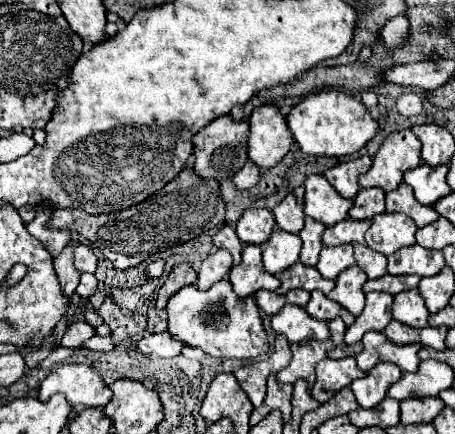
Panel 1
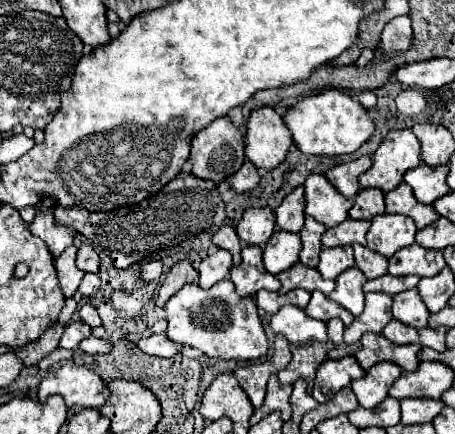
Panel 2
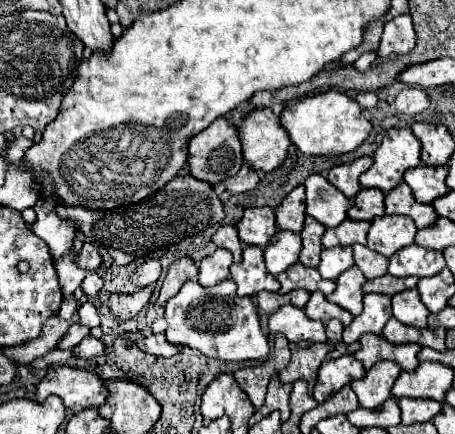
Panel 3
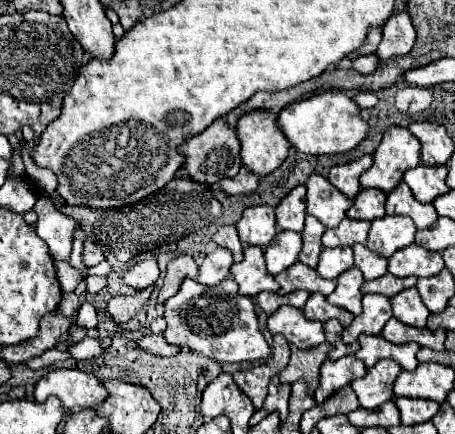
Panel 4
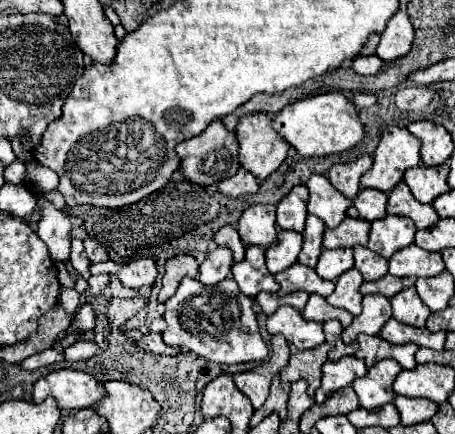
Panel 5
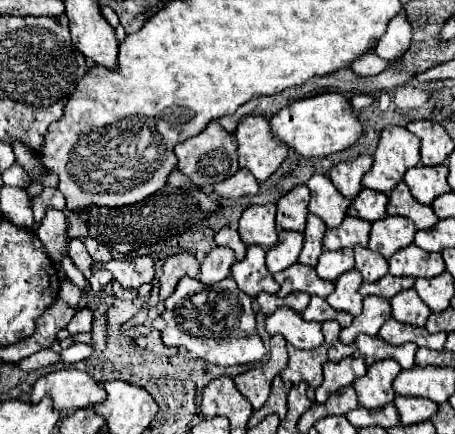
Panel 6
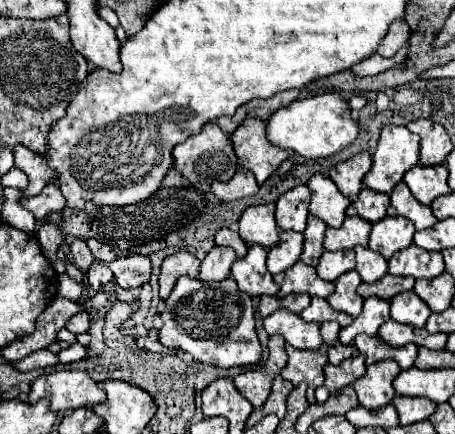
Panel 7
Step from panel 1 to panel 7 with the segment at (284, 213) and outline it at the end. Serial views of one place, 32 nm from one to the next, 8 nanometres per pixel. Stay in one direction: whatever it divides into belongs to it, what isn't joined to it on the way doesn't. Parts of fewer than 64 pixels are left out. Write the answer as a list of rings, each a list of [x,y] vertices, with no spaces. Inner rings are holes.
[[[296,186],[296,188],[288,190],[276,202],[278,226],[282,230],[304,232],[306,218],[308,218],[308,204],[310,204],[310,192],[308,192],[306,186]]]

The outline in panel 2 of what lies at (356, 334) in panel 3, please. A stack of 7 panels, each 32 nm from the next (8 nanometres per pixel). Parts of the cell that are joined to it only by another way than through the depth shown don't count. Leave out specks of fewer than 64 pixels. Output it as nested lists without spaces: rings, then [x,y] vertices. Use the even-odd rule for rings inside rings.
[[[382,292],[366,294],[366,306],[360,316],[344,332],[344,342],[354,344],[366,332],[382,332],[384,326],[392,320],[392,296]]]

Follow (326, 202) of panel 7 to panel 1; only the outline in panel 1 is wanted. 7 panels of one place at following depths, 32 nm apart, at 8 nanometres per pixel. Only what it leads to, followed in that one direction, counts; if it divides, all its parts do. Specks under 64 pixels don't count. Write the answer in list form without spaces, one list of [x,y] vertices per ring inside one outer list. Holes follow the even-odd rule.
[[[308,176],[304,182],[304,214],[332,226],[344,218],[348,218],[348,210],[352,208],[352,200],[342,198],[324,176]]]

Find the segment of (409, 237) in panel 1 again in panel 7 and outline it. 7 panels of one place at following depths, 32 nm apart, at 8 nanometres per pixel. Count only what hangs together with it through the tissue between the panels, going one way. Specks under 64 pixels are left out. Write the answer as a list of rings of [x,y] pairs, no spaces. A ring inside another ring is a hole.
[[[386,216],[380,222],[372,224],[370,232],[370,250],[382,254],[386,260],[392,258],[398,250],[404,250],[412,244],[416,228],[410,220],[400,216]]]

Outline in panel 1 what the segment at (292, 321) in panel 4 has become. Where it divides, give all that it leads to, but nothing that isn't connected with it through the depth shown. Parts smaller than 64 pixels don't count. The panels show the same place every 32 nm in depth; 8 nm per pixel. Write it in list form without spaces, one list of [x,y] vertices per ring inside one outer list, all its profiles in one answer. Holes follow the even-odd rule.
[[[284,306],[278,314],[272,316],[272,328],[276,334],[284,334],[288,344],[330,338],[328,322],[310,318],[308,312],[300,306]]]

